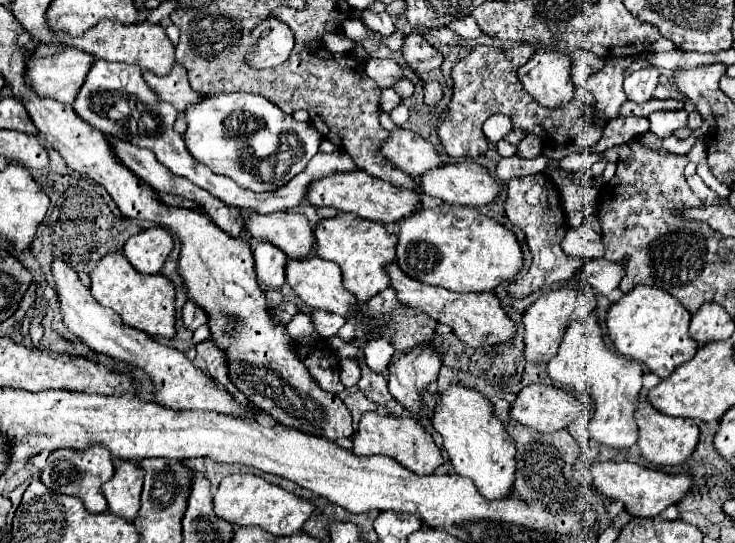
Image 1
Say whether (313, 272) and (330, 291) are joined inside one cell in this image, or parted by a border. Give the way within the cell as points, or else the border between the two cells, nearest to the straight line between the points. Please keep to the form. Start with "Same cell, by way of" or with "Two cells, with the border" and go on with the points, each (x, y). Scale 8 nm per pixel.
Same cell, by way of (323, 282)

